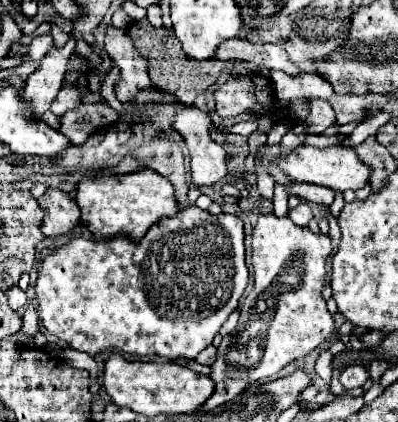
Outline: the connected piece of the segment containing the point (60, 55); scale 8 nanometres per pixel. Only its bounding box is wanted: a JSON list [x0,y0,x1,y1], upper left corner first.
[22,35,76,117]

